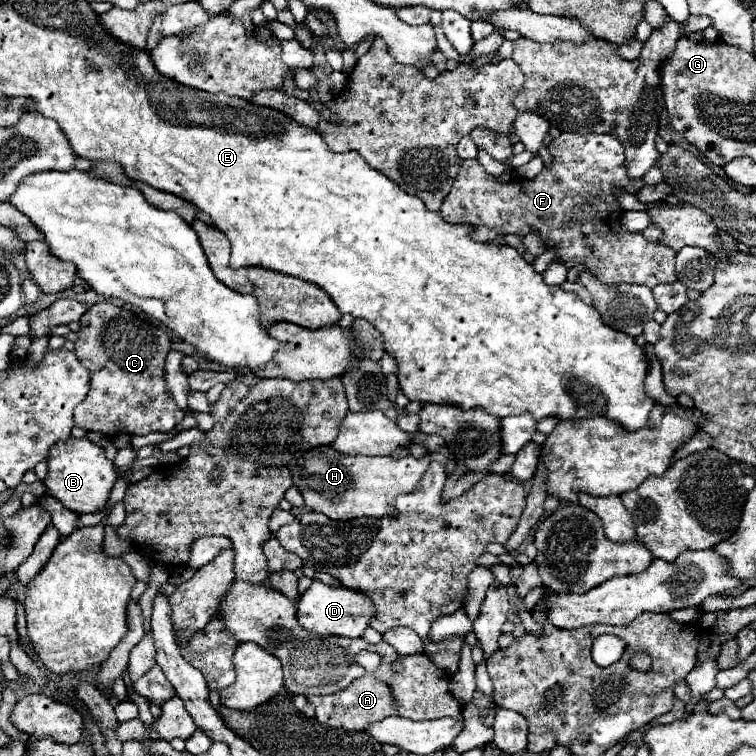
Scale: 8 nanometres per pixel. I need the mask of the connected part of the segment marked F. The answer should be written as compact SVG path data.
M566 132L560 134L560 138L552 140L550 152L556 158L556 162L550 168L544 168L534 180L512 180L508 184L498 182L498 178L490 176L478 160L464 160L460 164L460 172L454 178L454 186L450 194L444 198L440 216L450 224L470 224L474 226L474 240L478 242L490 242L496 240L496 236L516 234L524 238L530 232L536 232L540 240L546 244L546 248L553 248L556 252L556 260L564 260L568 268L574 268L578 264L584 266L586 272L594 274L602 284L644 284L648 288L654 288L658 284L674 282L676 270L674 270L674 258L676 252L672 248L666 248L664 244L648 242L642 232L630 232L622 224L624 210L618 206L618 190L626 190L630 194L638 194L638 190L644 186L640 180L630 180L626 172L626 156L622 144L612 134L574 134Z

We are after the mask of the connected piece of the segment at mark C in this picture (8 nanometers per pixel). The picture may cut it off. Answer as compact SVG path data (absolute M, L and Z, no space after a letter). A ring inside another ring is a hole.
M98 302L80 318L78 340L74 342L74 346L78 360L90 370L92 376L86 400L82 400L74 410L74 422L78 428L88 432L100 432L108 438L116 438L120 434L128 436L146 436L150 432L168 434L178 428L178 424L184 418L184 410L176 406L164 380L164 358L172 346L170 334L164 328L140 318L126 306L116 306L112 302Z

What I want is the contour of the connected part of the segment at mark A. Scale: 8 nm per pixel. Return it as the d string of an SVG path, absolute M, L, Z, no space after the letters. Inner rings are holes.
M364 674L362 678L354 680L348 688L330 694L330 696L308 696L308 700L316 708L316 720L332 726L332 728L344 728L344 730L358 730L364 732L370 724L384 720L386 716L398 714L398 704L394 704L394 694L390 692L388 684L382 684L372 674Z

